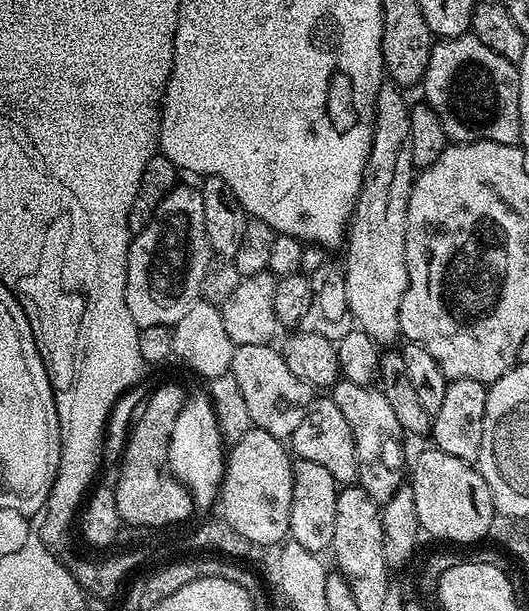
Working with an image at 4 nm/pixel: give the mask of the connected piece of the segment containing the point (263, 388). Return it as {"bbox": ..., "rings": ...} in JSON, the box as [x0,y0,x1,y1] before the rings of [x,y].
{"bbox":[229,344,313,439],"rings":[[[272,344],[236,346],[229,372],[235,375],[235,383],[239,383],[253,428],[267,431],[278,439],[292,438],[295,427],[303,423],[303,415],[313,401],[313,386],[303,383],[299,375],[294,375],[287,368],[287,363],[283,363],[280,352]]]}

